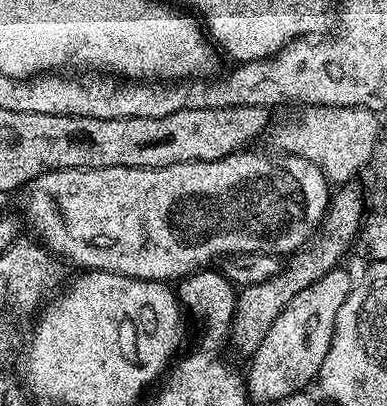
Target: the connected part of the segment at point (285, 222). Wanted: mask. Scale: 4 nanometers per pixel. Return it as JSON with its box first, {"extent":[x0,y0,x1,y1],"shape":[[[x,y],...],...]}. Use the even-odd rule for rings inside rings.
{"extent":[24,148,331,283],"shape":[[[249,148],[214,162],[188,162],[187,164],[171,164],[163,168],[99,168],[98,170],[50,170],[48,174],[40,174],[28,187],[29,195],[25,198],[24,221],[33,225],[38,239],[52,250],[58,259],[69,257],[75,265],[85,270],[106,270],[122,274],[128,278],[142,278],[148,282],[168,283],[169,278],[180,280],[197,273],[198,270],[213,264],[213,261],[224,260],[231,254],[276,254],[288,256],[302,249],[309,239],[317,233],[326,221],[331,197],[331,183],[319,166],[311,164],[294,154],[273,152],[256,154],[256,149]]]}

